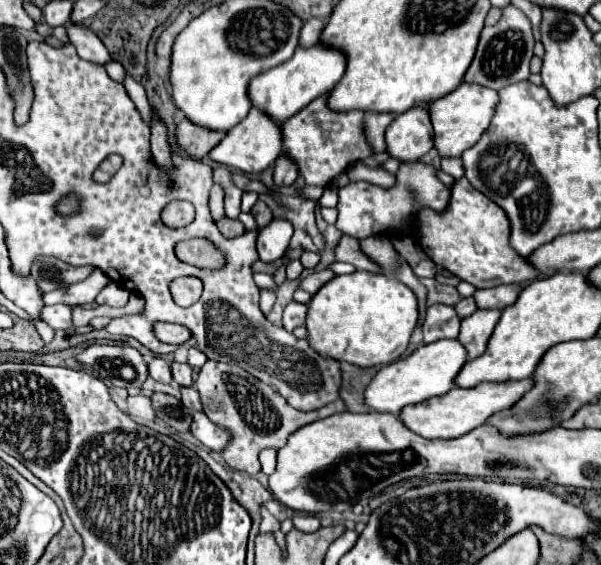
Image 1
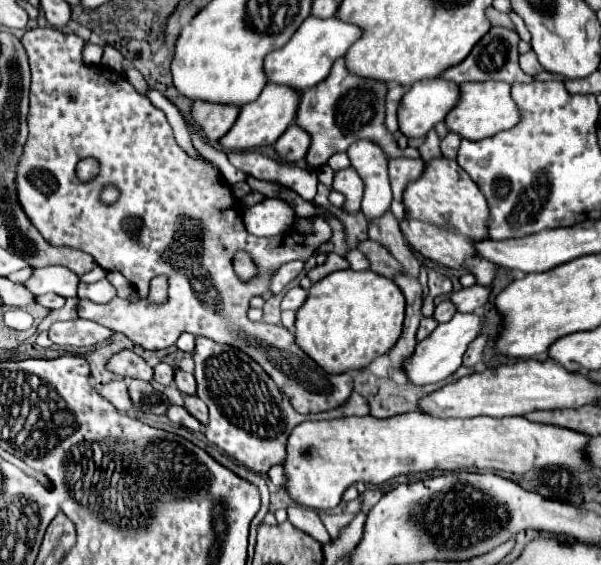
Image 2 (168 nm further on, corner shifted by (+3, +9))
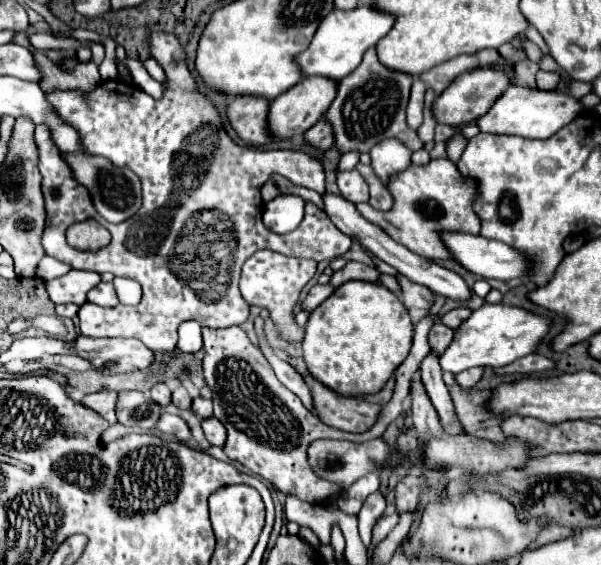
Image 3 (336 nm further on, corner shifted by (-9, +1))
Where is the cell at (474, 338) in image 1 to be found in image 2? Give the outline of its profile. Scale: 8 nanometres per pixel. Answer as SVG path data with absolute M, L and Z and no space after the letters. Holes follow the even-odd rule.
M480 334L470 346L468 346L468 352L464 354L464 366L468 366L468 368L474 368L478 362L482 362L482 358L484 358L484 346L486 346L486 334Z

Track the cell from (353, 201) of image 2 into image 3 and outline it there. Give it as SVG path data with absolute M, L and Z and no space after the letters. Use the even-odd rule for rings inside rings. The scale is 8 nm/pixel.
M350 170L350 172L340 172L338 174L338 188L342 192L342 196L354 204L358 202L368 202L368 182L362 178L362 174L358 170Z

